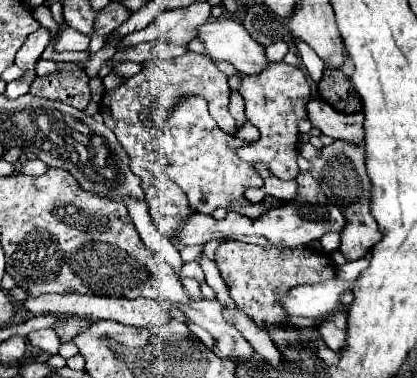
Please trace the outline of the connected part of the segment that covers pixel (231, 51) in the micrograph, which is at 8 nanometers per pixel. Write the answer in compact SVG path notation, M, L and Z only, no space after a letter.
M210 20L200 26L198 38L204 42L210 58L226 60L242 74L258 74L266 64L272 64L266 58L264 46L260 46L238 20Z

